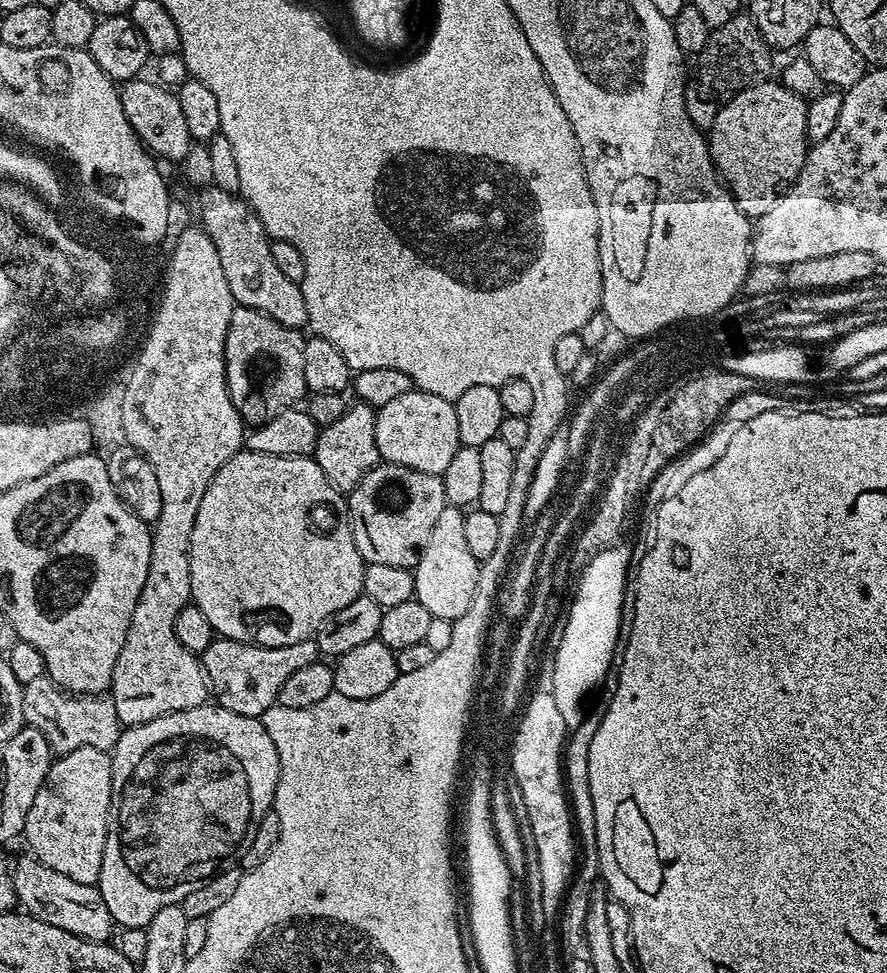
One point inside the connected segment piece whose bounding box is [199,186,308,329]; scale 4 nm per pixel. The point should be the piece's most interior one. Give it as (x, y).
(256, 282)

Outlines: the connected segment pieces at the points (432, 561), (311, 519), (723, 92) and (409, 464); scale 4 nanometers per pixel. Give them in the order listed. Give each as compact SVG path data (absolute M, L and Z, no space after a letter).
M446 506L442 514L438 514L438 522L434 522L434 530L430 530L430 538L420 551L420 561L414 570L416 577L416 594L414 599L422 602L432 617L457 620L470 610L470 602L474 598L474 590L478 586L480 564L470 554L466 543L464 521L466 512L463 507Z
M241 450L234 454L234 458L230 458L230 462L226 462L222 466L222 470L218 470L218 474L214 474L214 478L210 482L210 486L206 490L206 494L202 494L202 506L198 506L198 518L194 518L194 534L192 535L192 545L190 546L191 603L196 604L198 606L198 610L202 610L202 614L206 614L206 619L210 621L213 633L215 633L217 637L225 640L237 640L243 644L257 644L263 648L290 646L294 642L302 642L303 640L315 637L316 631L320 629L320 627L323 626L330 617L334 614L338 614L338 610L342 610L346 606L350 606L350 602L354 602L354 598L358 598L363 593L365 567L366 561L362 558L362 554L354 542L354 534L352 533L352 517L348 515L348 501L345 493L338 491L335 486L328 481L326 474L322 474L322 466L318 466L318 462L312 456L275 456L274 454L262 454L261 452Z
M741 10L737 16L730 18L726 26L711 29L706 38L706 46L695 53L696 80L695 87L702 92L709 92L717 102L734 98L752 84L769 79L768 71L772 68L773 49L762 38L758 26L753 24L751 15Z
M413 390L378 409L374 428L381 461L440 476L461 448L456 405L438 394Z

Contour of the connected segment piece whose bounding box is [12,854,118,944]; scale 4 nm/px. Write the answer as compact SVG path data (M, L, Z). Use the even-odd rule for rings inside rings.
M25 854L20 861L15 861L12 881L15 884L19 907L27 915L50 926L58 926L58 930L66 930L66 934L74 934L95 944L107 944L113 939L112 931L116 932L118 925L96 884L74 882L74 878L66 878L66 874L50 870L50 866L46 866L31 854Z

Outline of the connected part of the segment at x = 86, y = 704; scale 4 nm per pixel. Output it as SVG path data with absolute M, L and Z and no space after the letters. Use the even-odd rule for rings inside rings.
M47 674L24 685L22 714L25 725L37 728L56 754L73 752L86 746L94 746L94 750L111 753L122 731L118 710L107 695L82 696L67 692L65 688L59 688Z

